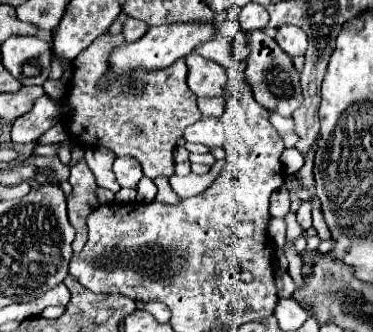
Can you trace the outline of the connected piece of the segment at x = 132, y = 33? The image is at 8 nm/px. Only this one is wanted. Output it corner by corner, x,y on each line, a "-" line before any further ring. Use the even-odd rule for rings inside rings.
128,18
126,24
124,24
124,36
128,42
136,42
140,40
144,34
148,32
148,24
142,22
142,20
136,20
136,18

